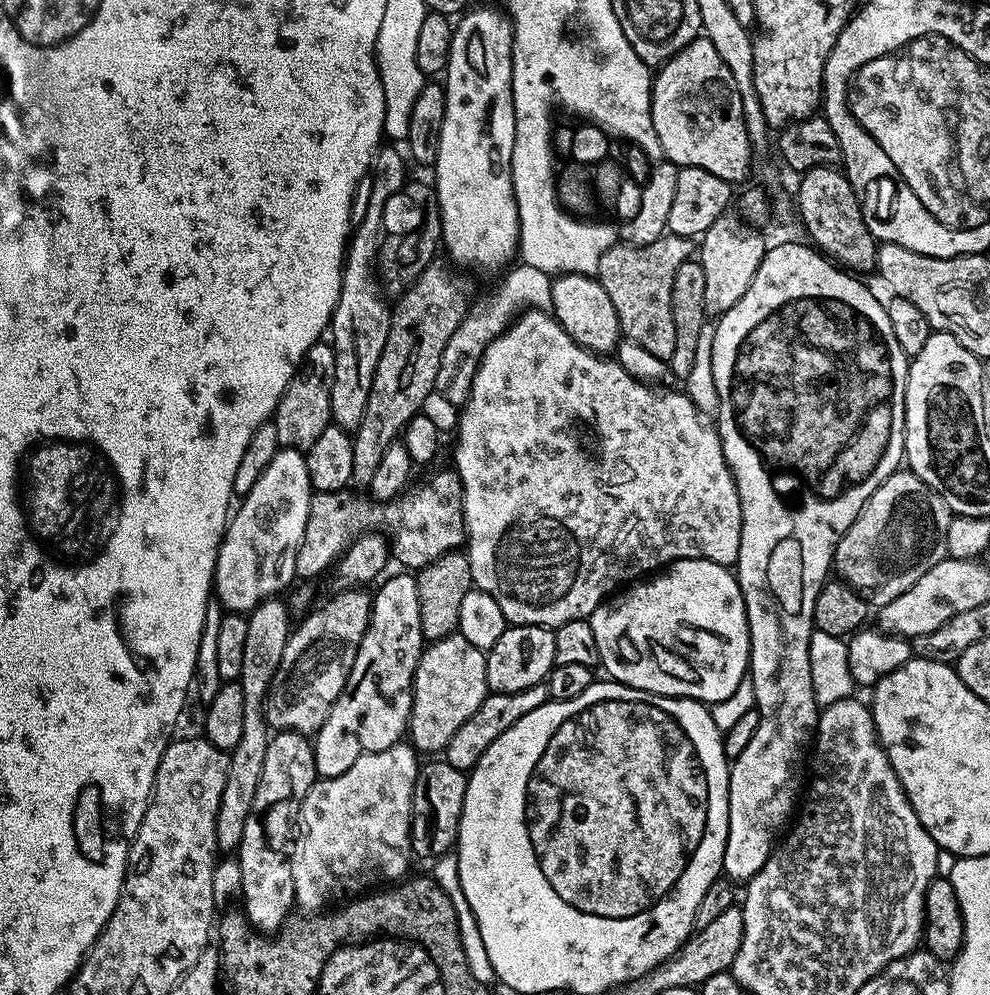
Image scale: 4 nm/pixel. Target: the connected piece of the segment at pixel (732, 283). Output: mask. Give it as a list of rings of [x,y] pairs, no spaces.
[[[725,214],[714,222],[714,226],[710,226],[710,230],[704,232],[699,241],[698,259],[706,274],[704,310],[709,317],[718,318],[730,310],[730,306],[734,306],[734,302],[746,294],[750,282],[754,282],[754,274],[758,274],[758,266],[766,251],[766,243],[756,232],[759,231],[753,225],[744,223],[739,215]]]

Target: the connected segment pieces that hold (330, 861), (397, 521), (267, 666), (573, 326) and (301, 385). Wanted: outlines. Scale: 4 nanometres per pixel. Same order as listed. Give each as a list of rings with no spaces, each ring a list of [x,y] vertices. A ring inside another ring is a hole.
[[[401,742],[386,750],[362,754],[362,758],[358,758],[350,770],[337,776],[317,779],[310,786],[300,807],[296,845],[292,855],[296,904],[304,907],[301,909],[305,913],[319,913],[337,902],[347,901],[369,890],[395,885],[409,875],[408,863],[414,860],[412,799],[420,766],[416,749],[411,743]]]
[[[448,470],[448,472],[436,472],[433,474],[429,480],[424,480],[421,484],[413,483],[411,487],[400,493],[395,500],[389,500],[387,503],[383,504],[381,501],[373,500],[371,495],[363,494],[364,496],[359,496],[358,493],[352,492],[356,490],[345,490],[343,492],[316,492],[312,497],[312,501],[309,506],[309,517],[306,520],[305,534],[302,535],[301,544],[298,546],[297,550],[297,562],[296,562],[296,576],[299,577],[301,581],[312,582],[315,581],[315,576],[320,576],[329,571],[335,565],[336,561],[343,556],[344,552],[349,548],[358,537],[363,536],[366,532],[371,532],[373,530],[379,529],[381,526],[380,519],[384,516],[384,528],[383,531],[386,533],[387,539],[390,541],[390,552],[396,560],[408,570],[419,570],[424,568],[430,562],[434,562],[434,558],[442,558],[442,554],[447,552],[455,552],[465,543],[466,537],[464,535],[464,515],[462,514],[462,482],[458,478],[458,474],[455,470]]]
[[[282,599],[264,600],[247,613],[246,646],[238,681],[242,686],[242,698],[246,702],[246,715],[242,718],[242,739],[238,741],[238,746],[232,748],[228,758],[226,790],[222,790],[222,802],[216,815],[216,847],[224,854],[232,854],[239,849],[250,806],[254,806],[254,794],[258,794],[258,778],[262,778],[262,766],[266,762],[270,729],[264,721],[264,699],[268,697],[268,686],[282,662],[282,650],[286,650],[290,635],[290,608],[285,601],[283,604],[280,600]]]
[[[565,272],[557,275],[552,281],[553,300],[550,307],[551,315],[586,350],[597,354],[615,353],[617,344],[622,339],[618,314],[614,314],[614,302],[610,302],[606,290],[602,290],[600,281],[595,276],[570,274]]]
[[[328,342],[310,346],[310,350],[305,354],[274,413],[274,423],[278,430],[278,442],[281,448],[307,450],[310,446],[314,446],[314,441],[322,435],[322,430],[326,430],[332,424],[330,394],[334,382],[335,361],[336,351]]]

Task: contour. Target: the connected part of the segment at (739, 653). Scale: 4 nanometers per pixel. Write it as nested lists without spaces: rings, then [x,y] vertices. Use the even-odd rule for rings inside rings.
[[[675,560],[663,570],[641,578],[617,591],[615,595],[599,604],[592,615],[588,617],[590,626],[594,630],[594,638],[598,642],[600,664],[605,668],[607,675],[617,684],[625,684],[631,688],[641,688],[659,696],[679,696],[686,700],[699,700],[701,704],[709,706],[720,703],[738,688],[738,684],[749,675],[748,655],[750,654],[750,634],[748,633],[748,615],[746,602],[742,598],[740,583],[736,580],[736,573],[731,567],[710,562],[709,560]]]

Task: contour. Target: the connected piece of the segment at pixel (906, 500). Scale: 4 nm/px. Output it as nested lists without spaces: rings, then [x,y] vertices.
[[[898,470],[890,474],[890,478],[866,498],[866,506],[862,506],[850,530],[836,543],[835,575],[840,575],[837,577],[855,592],[867,594],[873,605],[894,602],[894,598],[906,594],[926,570],[934,570],[938,562],[946,559],[946,530],[950,530],[953,515],[940,495],[912,471]]]

